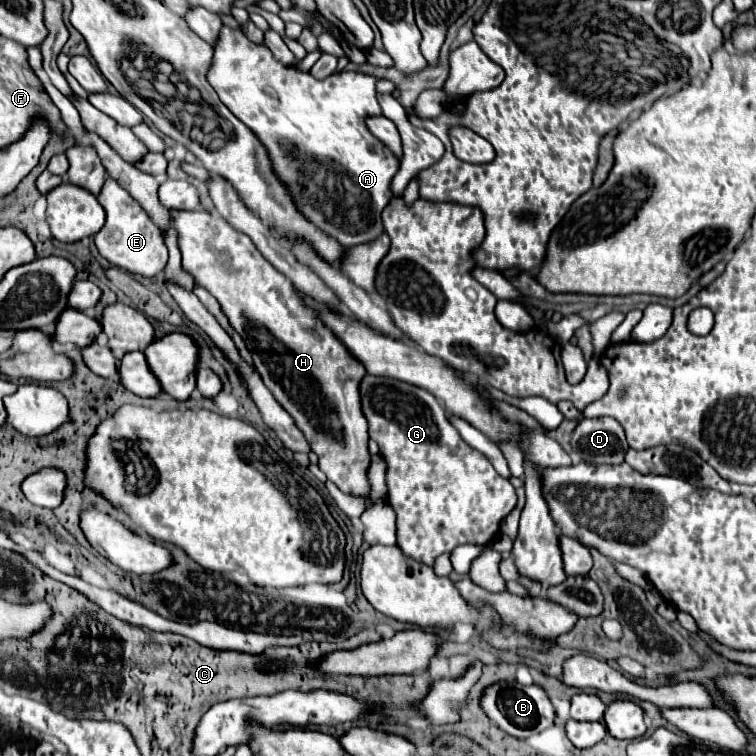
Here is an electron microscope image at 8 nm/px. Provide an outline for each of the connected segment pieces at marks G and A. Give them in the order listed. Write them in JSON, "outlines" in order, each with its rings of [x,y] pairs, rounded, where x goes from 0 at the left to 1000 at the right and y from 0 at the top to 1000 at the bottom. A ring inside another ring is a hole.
{"outlines":[[[[485,495],[478,505],[478,532],[488,556],[488,577],[501,587],[504,603],[512,608],[512,664],[525,677],[525,722],[530,730],[557,746],[573,749],[578,735],[610,720],[644,722],[655,712],[663,688],[681,672],[684,656],[679,640],[663,632],[652,614],[607,577],[570,519],[530,503]]],[[[295,34],[284,58],[284,79],[276,93],[276,108],[287,119],[292,135],[351,190],[366,233],[382,246],[396,278],[419,302],[446,315],[459,328],[488,323],[509,310],[504,280],[520,259],[520,254],[515,254],[515,238],[525,230],[528,209],[520,206],[483,164],[488,153],[507,153],[496,124],[499,106],[493,101],[483,101],[478,95],[443,95],[430,106],[419,106],[409,95],[398,95],[390,87],[374,87],[351,58],[337,58],[321,42]],[[406,214],[422,214],[438,222],[443,220],[440,241],[433,246],[430,241],[417,238],[419,228],[403,225]]]]}

